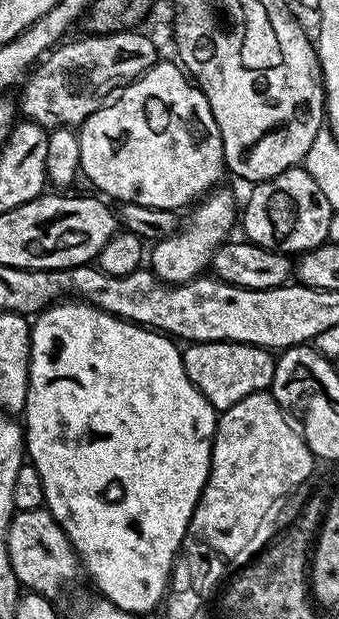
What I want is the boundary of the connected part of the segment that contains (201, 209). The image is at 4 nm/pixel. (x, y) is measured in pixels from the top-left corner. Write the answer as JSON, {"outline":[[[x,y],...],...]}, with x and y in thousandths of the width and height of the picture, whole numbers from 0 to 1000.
{"outline":[[[658,302],[611,310],[558,339],[558,347],[540,355],[528,370],[501,383],[451,391],[437,409],[437,433],[460,443],[487,460],[540,460],[599,446],[617,430],[619,418],[640,402],[681,381],[678,368],[696,363],[696,338],[690,344],[690,318]]]}

